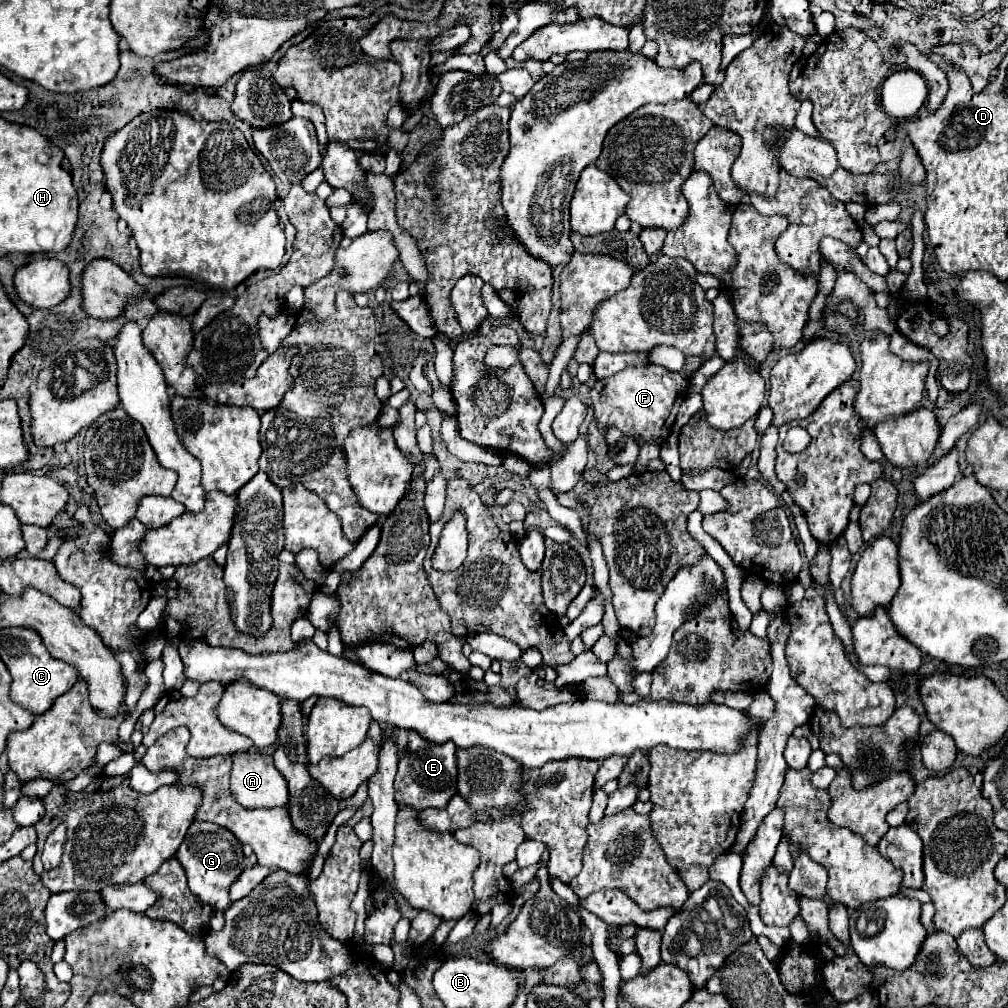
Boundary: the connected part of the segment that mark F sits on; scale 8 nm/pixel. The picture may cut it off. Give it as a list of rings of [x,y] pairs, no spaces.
[[[629,366],[595,384],[591,400],[599,428],[605,432],[607,426],[617,426],[627,436],[633,436],[637,444],[661,442],[669,434],[673,422],[673,406],[679,400],[679,392],[689,390],[689,380],[679,372],[669,372],[661,366]]]

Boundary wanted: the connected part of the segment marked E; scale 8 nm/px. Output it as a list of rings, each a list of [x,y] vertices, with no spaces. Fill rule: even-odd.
[[[409,732],[409,752],[399,760],[395,778],[395,800],[411,808],[445,808],[457,792],[457,756],[455,744],[425,744],[417,732]]]

